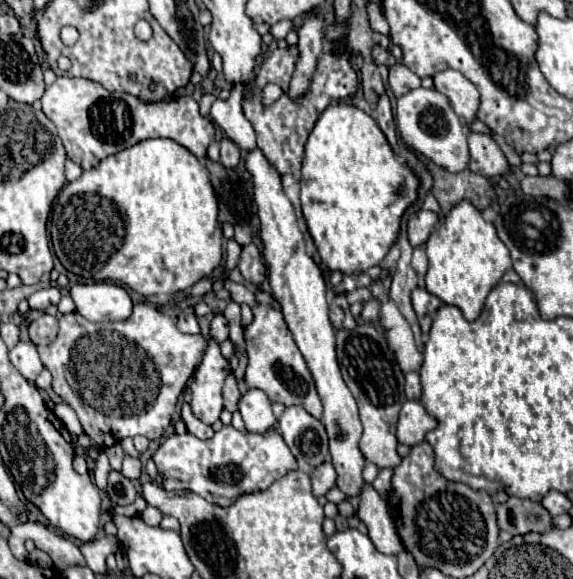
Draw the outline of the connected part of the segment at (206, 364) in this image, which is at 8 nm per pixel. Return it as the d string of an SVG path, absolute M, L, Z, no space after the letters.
M209 339L205 357L189 381L189 389L193 395L191 409L195 417L207 425L219 421L219 415L223 411L221 389L229 373L231 367L229 361L221 355L219 343L215 343L215 339Z

